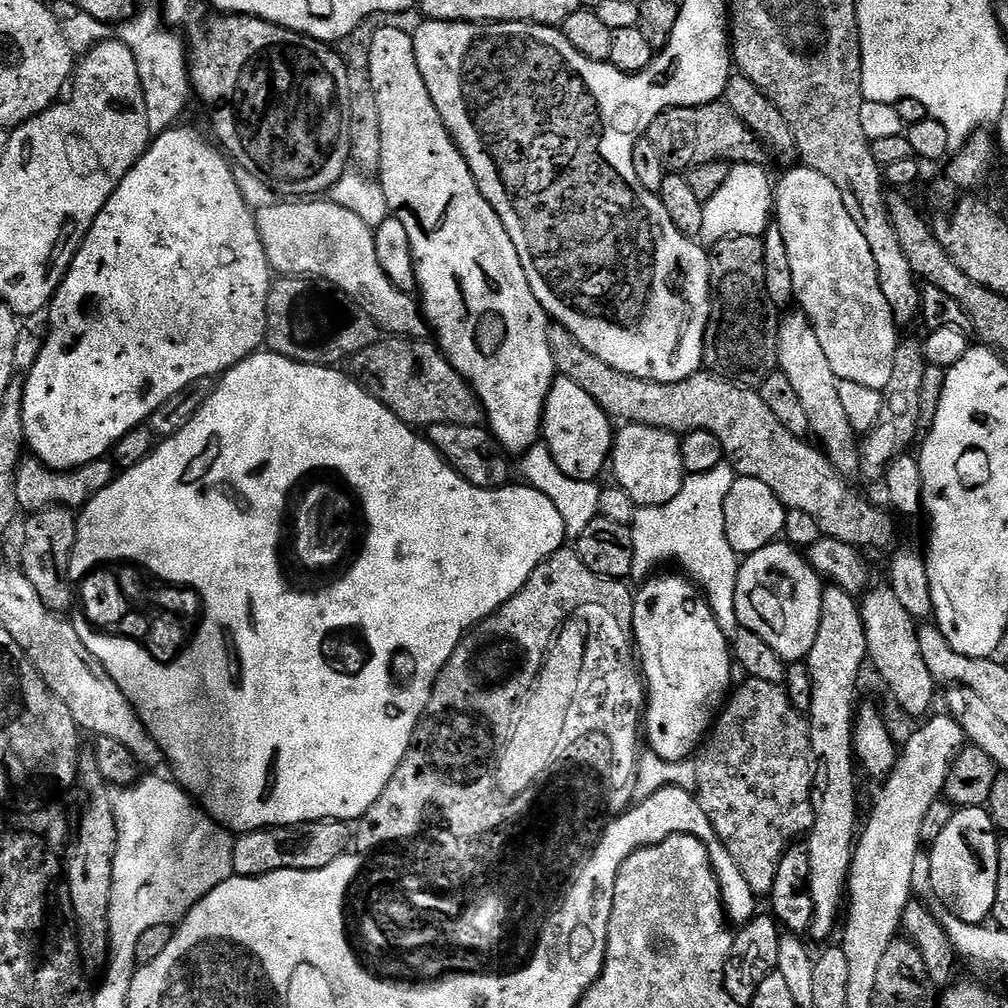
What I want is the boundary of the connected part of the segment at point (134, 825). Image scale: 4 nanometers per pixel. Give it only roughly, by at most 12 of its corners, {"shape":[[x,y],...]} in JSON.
{"shape":[[175,779],[112,796],[112,951],[128,996],[138,938],[234,874],[234,840]]}

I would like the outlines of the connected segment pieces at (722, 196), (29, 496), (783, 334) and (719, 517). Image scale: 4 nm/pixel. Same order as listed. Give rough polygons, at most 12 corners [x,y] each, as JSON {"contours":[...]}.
{"contours":[[[759,164],[732,165],[704,201],[699,239],[760,238],[774,184]],[[24,458],[19,511],[83,509],[118,475],[111,459],[58,472]],[[803,310],[780,322],[779,371],[841,473],[860,444],[840,381]],[[726,462],[637,507],[631,577],[670,561],[701,588],[729,640],[741,561],[724,504]]]}

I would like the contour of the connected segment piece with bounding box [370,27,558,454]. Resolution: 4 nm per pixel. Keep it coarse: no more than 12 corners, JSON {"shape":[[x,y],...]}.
{"shape":[[379,28],[380,189],[422,315],[509,454],[541,439],[550,317]]}

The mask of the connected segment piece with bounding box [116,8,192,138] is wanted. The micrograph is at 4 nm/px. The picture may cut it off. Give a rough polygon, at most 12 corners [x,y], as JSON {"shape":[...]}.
{"shape":[[159,9],[117,28],[137,63],[151,137],[192,98],[186,46]]}

